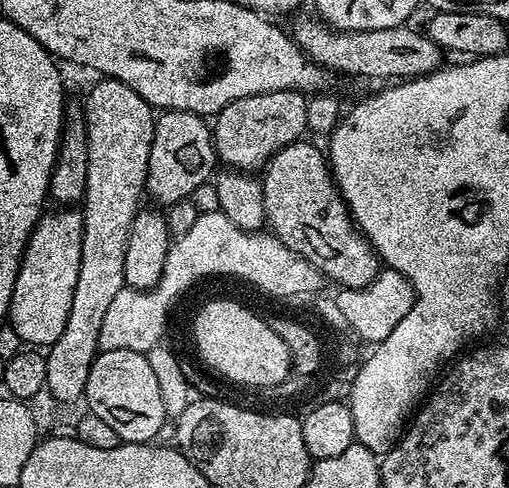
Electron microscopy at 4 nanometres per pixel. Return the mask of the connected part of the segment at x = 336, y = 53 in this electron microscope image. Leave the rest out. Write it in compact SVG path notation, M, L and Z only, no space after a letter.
M294 16L291 36L306 56L322 68L359 75L369 79L412 79L423 77L442 66L443 51L426 32L411 29L409 25L396 25L376 31L343 32L331 29L316 16Z

